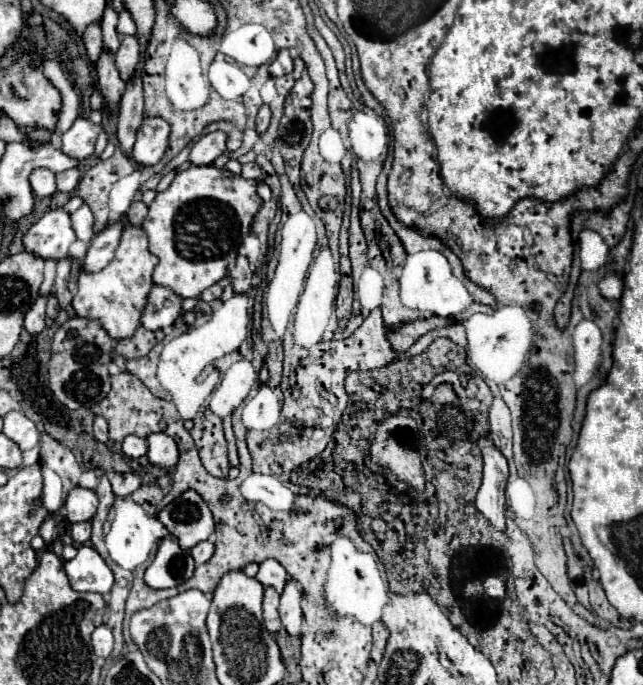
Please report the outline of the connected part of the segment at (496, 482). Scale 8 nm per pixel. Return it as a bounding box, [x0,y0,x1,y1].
[475,438,507,532]

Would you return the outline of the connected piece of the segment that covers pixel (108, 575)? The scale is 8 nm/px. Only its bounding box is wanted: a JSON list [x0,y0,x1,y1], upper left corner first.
[63,546,113,594]

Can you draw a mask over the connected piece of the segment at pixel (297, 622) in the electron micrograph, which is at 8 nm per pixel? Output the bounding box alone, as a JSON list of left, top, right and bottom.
[279,580,303,636]

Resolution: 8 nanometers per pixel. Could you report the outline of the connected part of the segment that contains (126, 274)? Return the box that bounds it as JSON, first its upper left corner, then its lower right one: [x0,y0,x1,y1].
[71,226,159,340]

